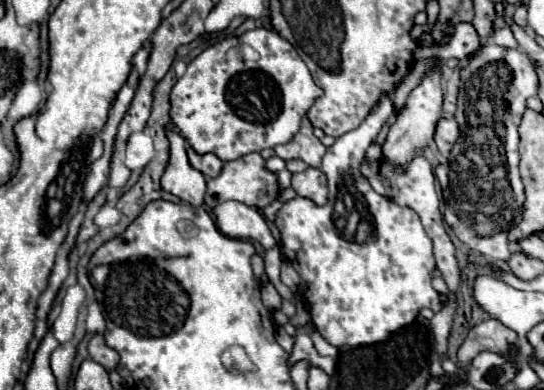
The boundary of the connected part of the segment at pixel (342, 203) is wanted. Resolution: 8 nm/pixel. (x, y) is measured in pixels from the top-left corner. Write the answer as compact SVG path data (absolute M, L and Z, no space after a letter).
M383 95L357 129L347 131L327 149L321 171L329 179L329 201L323 207L297 196L293 201L283 203L275 221L281 231L285 259L295 267L307 285L304 297L307 299L309 315L319 333L335 347L359 347L385 341L393 331L413 323L423 307L433 311L443 307L441 293L437 293L431 285L431 273L437 265L433 259L431 239L427 237L419 215L413 209L401 207L395 201L379 195L359 171L359 163L365 159L367 147L379 135L391 113L393 95Z

